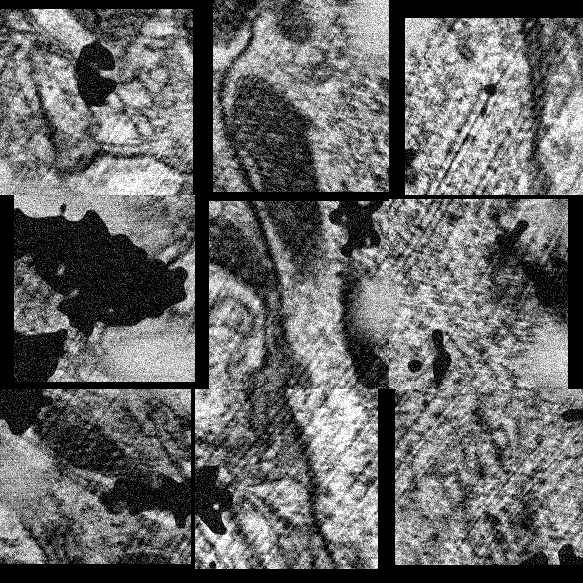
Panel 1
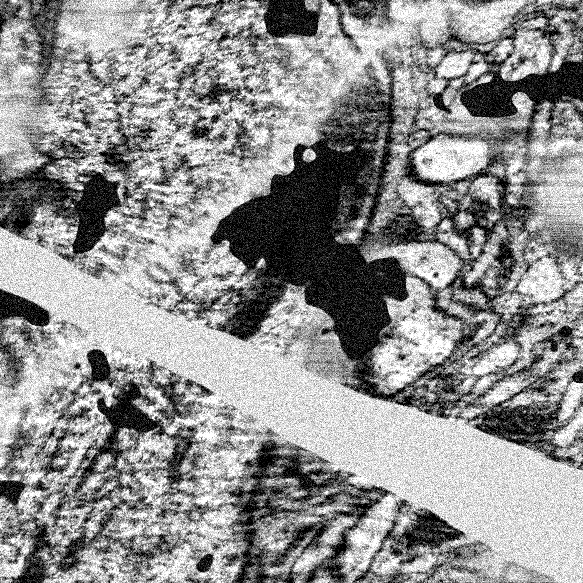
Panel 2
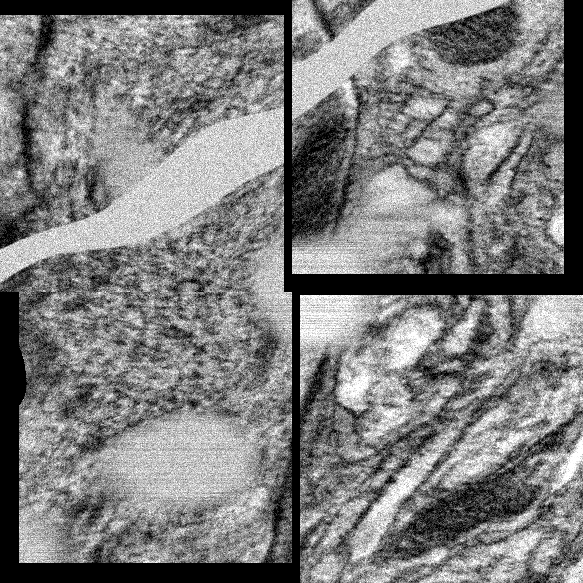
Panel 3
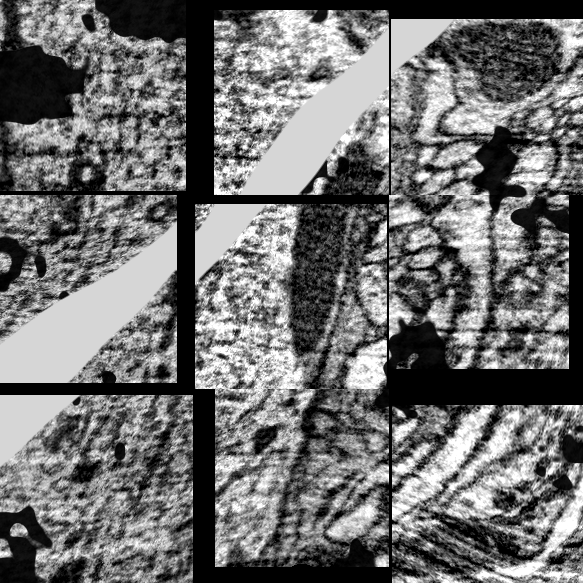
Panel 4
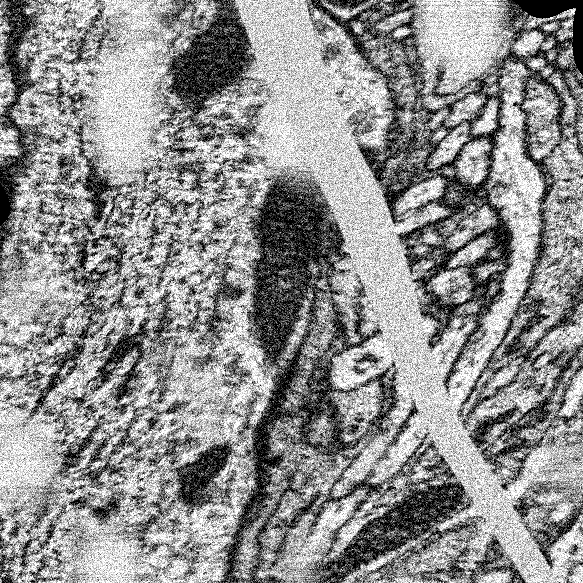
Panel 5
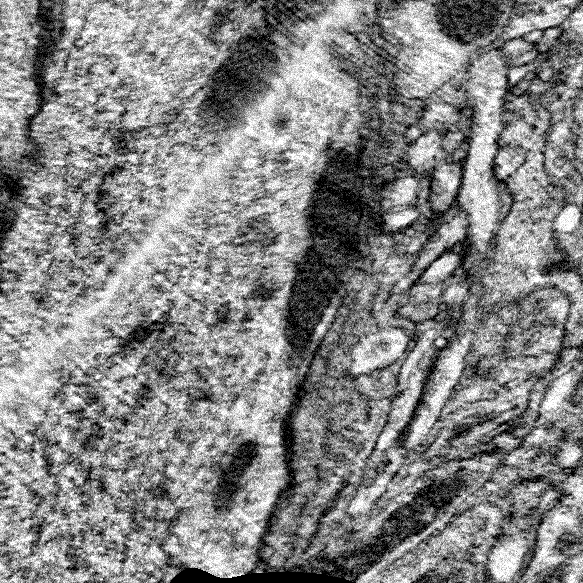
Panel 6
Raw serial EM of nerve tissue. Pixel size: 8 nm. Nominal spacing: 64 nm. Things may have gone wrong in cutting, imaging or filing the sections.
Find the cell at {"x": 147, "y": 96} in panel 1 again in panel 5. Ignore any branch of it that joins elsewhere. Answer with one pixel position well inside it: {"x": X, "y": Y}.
{"x": 466, "y": 109}

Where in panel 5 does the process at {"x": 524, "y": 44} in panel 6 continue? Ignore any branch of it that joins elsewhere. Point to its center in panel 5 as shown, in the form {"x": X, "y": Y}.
{"x": 528, "y": 46}

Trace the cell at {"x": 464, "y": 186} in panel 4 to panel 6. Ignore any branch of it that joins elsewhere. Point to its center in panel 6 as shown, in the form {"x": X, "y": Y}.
{"x": 446, "y": 182}

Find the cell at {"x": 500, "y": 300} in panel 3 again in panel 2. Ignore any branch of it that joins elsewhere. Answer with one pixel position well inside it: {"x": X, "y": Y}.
{"x": 487, "y": 189}

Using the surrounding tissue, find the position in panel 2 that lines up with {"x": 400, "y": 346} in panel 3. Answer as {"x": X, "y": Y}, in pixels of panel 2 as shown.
{"x": 422, "y": 285}

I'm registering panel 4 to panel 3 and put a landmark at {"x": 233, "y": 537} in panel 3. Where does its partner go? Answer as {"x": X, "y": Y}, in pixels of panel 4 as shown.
{"x": 240, "y": 518}

